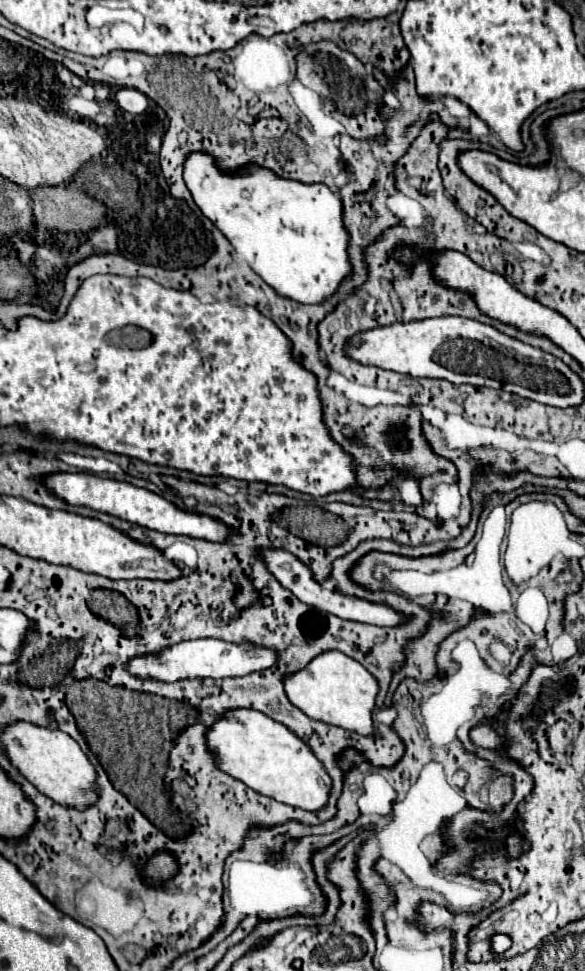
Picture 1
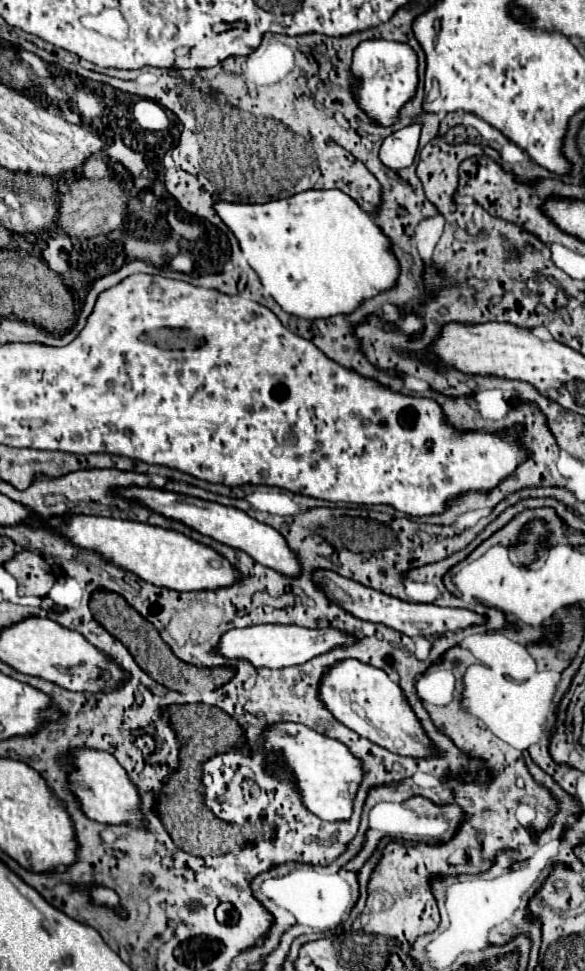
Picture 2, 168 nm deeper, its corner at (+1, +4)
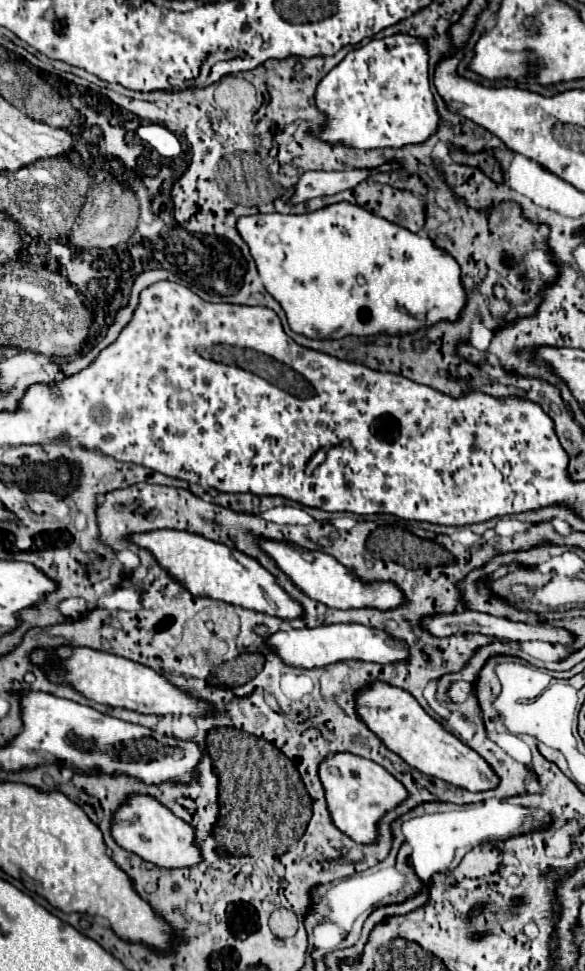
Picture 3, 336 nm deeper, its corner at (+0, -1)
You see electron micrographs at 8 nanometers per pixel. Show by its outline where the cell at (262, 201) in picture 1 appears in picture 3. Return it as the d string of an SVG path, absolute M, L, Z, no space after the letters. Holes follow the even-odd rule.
M340 202L310 214L258 214L258 216L244 216L238 220L238 232L244 238L244 242L250 246L250 254L258 266L260 278L266 286L266 290L280 302L280 306L286 312L288 324L292 328L292 332L296 334L304 334L306 338L314 338L314 340L340 340L344 336L378 336L378 334L386 334L386 336L406 336L418 330L426 330L438 322L456 322L468 302L468 294L466 288L462 286L462 278L460 278L460 264L448 256L448 252L444 252L442 248L438 248L426 234L414 234L408 232L406 228L400 228L398 224L392 224L376 214L370 214L368 210L348 204L348 202Z

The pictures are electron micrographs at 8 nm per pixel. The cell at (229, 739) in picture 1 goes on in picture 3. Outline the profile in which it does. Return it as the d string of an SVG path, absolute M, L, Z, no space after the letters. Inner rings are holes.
M348 752L326 758L320 764L320 780L326 790L328 810L334 824L358 844L376 844L380 818L408 798L404 784L400 784L388 770L372 760Z

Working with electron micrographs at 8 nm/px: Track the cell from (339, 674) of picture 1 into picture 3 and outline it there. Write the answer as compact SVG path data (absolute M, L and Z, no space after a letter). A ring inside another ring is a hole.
M374 682L358 694L356 708L366 726L412 768L428 776L440 778L452 786L466 788L470 792L494 790L500 784L500 778L480 754L476 754L452 732L448 732L440 722L428 716L426 710L416 702L416 698L404 692L402 688L394 688L384 682Z

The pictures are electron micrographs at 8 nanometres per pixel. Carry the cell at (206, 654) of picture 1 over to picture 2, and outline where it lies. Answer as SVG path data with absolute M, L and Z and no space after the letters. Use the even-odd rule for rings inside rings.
M253 625L253 627L231 629L223 633L219 639L219 645L213 647L213 653L225 659L249 661L255 669L259 667L281 669L281 667L301 665L311 657L317 657L337 645L349 645L349 643L351 643L351 637L347 637L337 629L305 629L297 625Z

